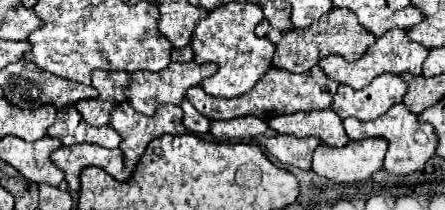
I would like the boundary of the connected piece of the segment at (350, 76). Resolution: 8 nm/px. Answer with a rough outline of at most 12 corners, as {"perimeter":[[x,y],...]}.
{"perimeter":[[390,29],[358,61],[324,57],[326,77],[362,89],[382,73],[422,75],[428,49]]}

